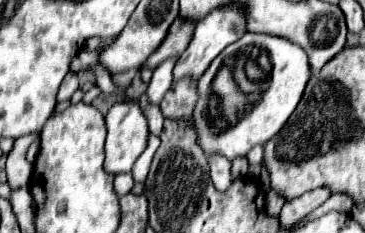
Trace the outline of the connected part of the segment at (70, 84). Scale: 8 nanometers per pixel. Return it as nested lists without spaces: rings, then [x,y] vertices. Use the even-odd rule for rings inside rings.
[[[68,72],[60,85],[57,93],[57,102],[70,100],[73,93],[79,88],[79,81],[76,73]]]

